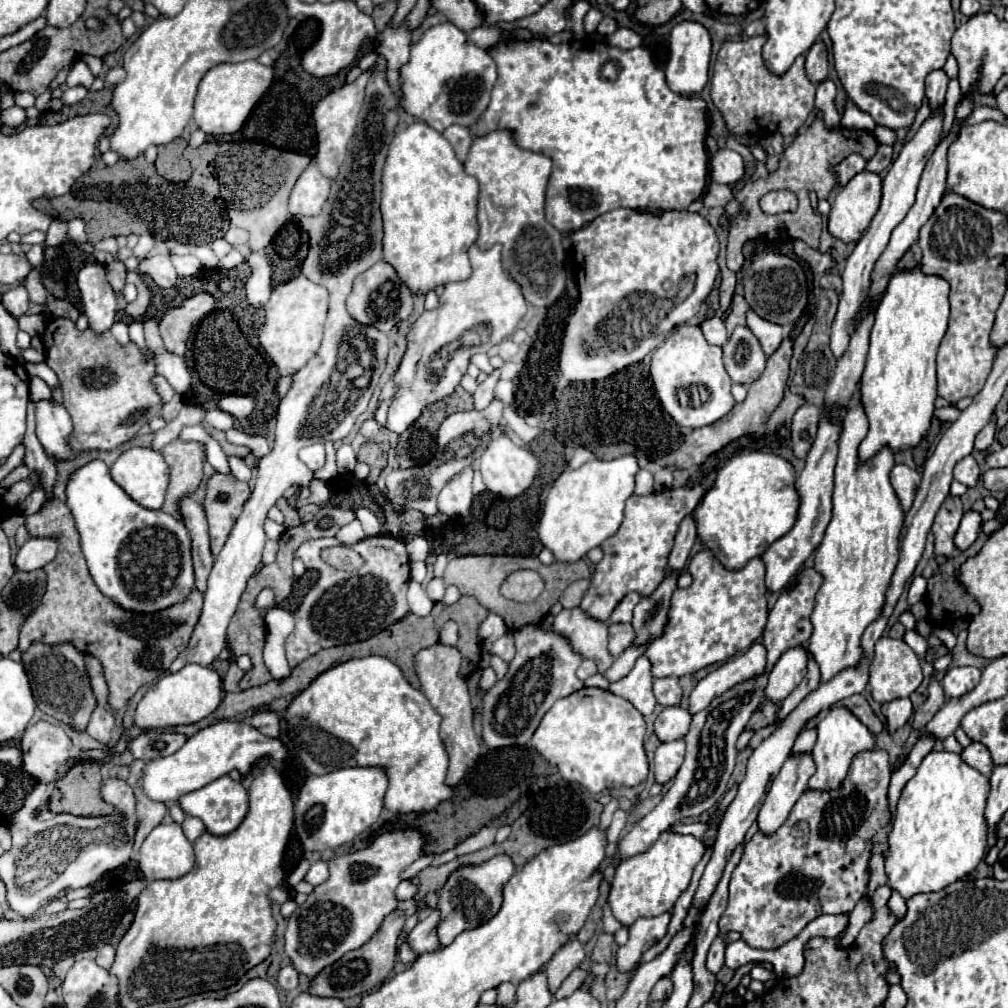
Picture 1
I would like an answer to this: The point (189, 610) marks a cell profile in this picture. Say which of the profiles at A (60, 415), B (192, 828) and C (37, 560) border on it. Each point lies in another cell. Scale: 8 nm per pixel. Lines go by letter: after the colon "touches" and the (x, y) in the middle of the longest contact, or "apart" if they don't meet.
A: touches (36, 433)
B: apart
C: touches (56, 549)

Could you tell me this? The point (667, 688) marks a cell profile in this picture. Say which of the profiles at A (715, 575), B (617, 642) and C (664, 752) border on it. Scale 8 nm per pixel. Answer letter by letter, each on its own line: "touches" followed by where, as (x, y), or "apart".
A: touches (666, 676)
B: apart
C: apart

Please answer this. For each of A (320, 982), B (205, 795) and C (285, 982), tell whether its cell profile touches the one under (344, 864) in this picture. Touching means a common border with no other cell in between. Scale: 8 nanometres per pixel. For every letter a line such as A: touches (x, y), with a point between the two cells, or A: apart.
A: touches (355, 948)
B: apart
C: touches (295, 968)

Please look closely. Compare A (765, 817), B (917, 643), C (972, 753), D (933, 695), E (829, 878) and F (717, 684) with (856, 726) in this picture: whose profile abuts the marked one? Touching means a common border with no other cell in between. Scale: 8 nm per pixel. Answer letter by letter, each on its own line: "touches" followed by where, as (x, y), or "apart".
A: touches (814, 771)
B: apart
C: apart
D: apart
E: touches (846, 773)
F: apart

